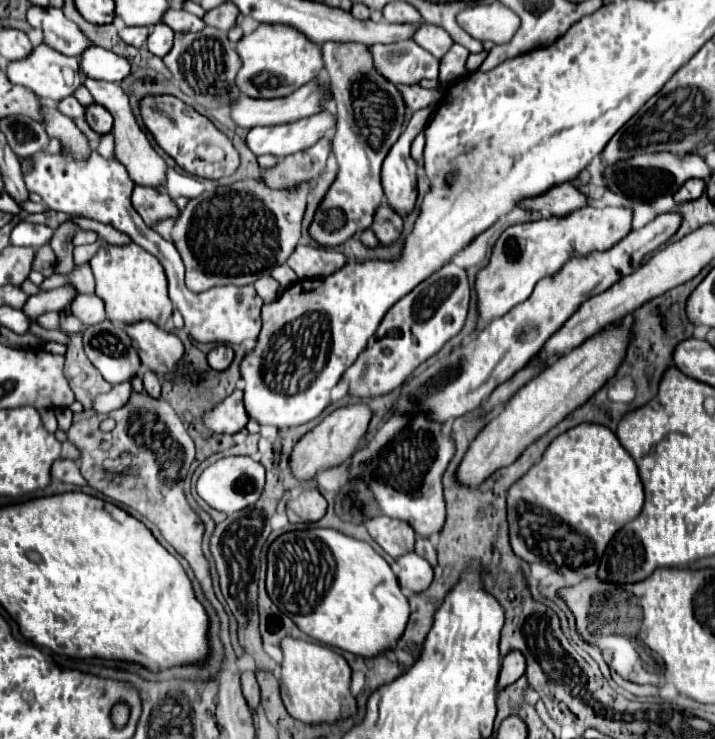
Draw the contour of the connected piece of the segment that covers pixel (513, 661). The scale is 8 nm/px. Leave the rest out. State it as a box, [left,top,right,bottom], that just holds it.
[499,653,525,689]

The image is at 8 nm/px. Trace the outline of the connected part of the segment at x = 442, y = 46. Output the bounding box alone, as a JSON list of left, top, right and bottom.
[415,23,453,59]

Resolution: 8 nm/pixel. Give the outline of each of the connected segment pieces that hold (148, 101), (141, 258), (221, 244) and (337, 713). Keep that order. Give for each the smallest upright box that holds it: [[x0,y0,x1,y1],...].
[[141,95,239,179],[91,243,173,327],[153,179,311,291],[281,639,357,723]]

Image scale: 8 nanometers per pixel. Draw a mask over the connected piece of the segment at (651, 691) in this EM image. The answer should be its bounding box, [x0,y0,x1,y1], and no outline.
[613,673,657,695]

